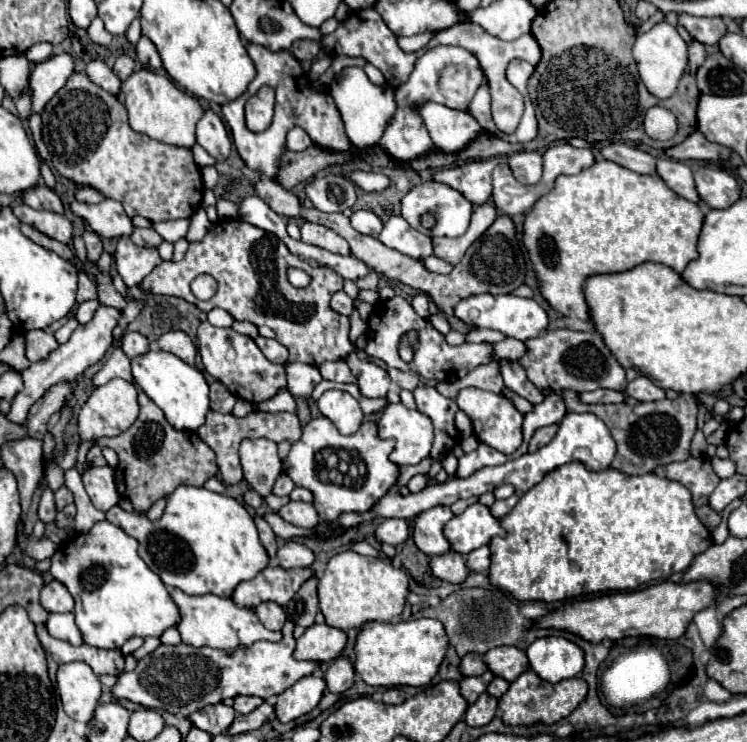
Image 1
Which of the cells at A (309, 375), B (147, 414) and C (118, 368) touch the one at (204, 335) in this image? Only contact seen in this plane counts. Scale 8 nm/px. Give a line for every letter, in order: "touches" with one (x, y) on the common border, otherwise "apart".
A: touches (286, 376)
B: apart
C: apart

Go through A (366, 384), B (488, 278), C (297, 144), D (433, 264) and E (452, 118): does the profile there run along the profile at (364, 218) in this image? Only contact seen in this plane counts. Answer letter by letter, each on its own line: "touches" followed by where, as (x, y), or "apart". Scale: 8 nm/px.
A: apart
B: touches (359, 231)
C: apart
D: apart
E: apart

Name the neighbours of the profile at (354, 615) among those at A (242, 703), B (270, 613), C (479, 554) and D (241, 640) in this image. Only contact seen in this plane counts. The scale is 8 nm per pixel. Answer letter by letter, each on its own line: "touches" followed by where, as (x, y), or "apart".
A: apart
B: apart
C: apart
D: apart

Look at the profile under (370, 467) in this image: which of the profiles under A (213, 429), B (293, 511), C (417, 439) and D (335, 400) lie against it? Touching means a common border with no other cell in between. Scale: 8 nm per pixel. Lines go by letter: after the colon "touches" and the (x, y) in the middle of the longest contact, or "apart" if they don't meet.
A: touches (300, 438)
B: touches (316, 511)
C: touches (387, 438)
D: touches (339, 430)

